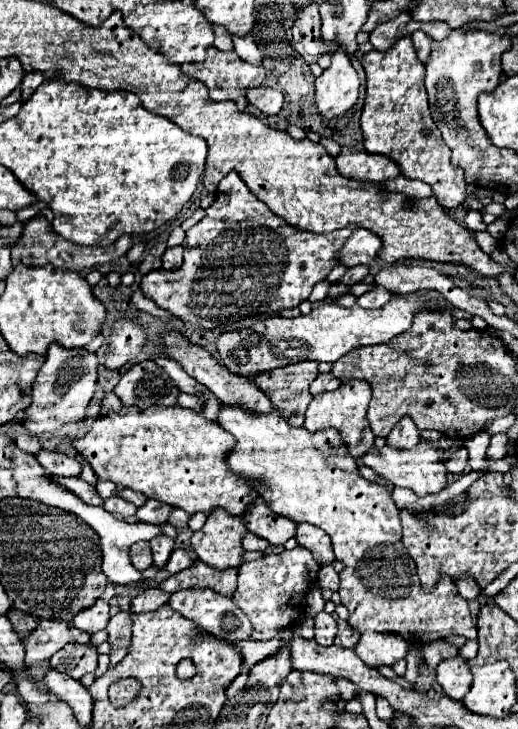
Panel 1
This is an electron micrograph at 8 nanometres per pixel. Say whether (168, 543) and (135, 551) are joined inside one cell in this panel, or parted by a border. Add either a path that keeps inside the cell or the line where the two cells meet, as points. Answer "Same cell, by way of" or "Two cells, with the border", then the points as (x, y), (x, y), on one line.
Two cells, with the border (149, 542), (153, 554), (153, 565)

